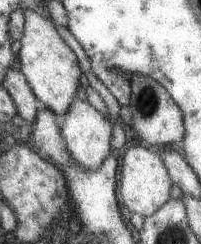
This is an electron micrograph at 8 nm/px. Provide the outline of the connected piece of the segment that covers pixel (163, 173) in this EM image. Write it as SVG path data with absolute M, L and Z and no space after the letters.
M132 146L126 150L122 158L120 194L122 194L122 202L130 211L139 213L143 217L150 216L170 200L172 184L173 180L170 178L165 162L160 158L158 150L144 148L144 146Z

